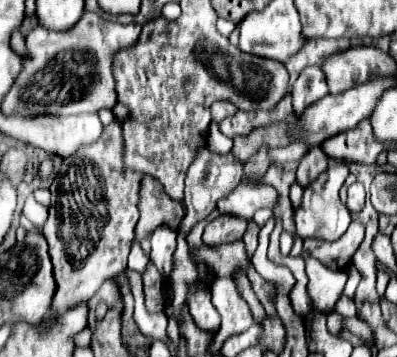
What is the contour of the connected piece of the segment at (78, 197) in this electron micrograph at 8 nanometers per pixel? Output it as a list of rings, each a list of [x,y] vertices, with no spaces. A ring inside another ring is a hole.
[[[114,118],[104,134],[90,146],[64,158],[50,186],[52,206],[42,228],[54,266],[56,292],[50,314],[66,314],[66,310],[90,300],[94,292],[118,272],[126,268],[134,226],[138,222],[138,184],[142,174],[124,170],[122,166],[122,134],[120,120]]]

